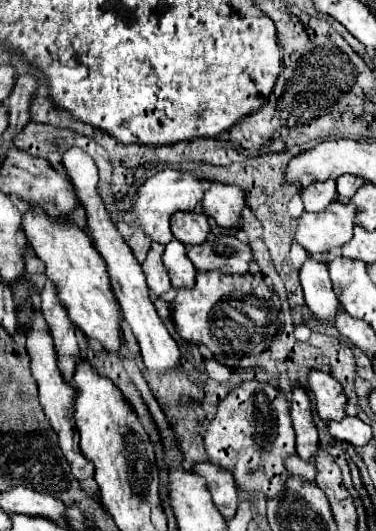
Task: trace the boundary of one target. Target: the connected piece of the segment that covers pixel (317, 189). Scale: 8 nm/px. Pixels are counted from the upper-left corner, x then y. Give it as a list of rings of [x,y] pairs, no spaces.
[[[328,179],[324,183],[312,183],[302,189],[302,201],[306,211],[320,211],[336,197],[336,181]]]

